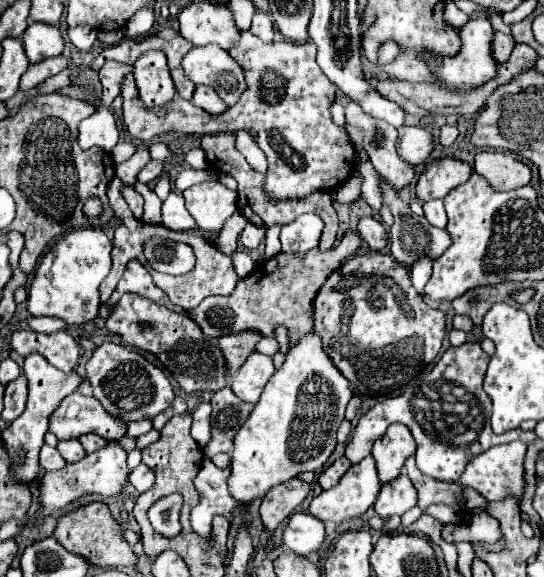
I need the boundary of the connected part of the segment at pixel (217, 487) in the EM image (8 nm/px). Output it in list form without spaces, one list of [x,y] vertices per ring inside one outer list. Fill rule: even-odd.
[[[205,458],[195,477],[195,487],[199,491],[199,503],[191,511],[191,527],[201,537],[211,535],[211,523],[215,515],[233,521],[233,513],[241,507],[237,499],[227,489],[230,468],[217,469],[213,462]]]

